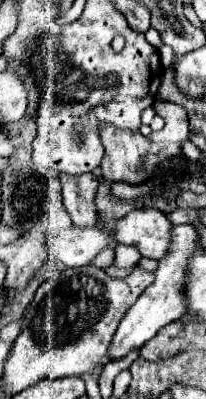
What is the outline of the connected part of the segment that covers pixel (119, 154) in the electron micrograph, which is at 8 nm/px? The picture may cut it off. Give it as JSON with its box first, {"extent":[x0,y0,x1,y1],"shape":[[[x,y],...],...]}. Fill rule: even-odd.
{"extent":[101,102,189,184],"shape":[[[155,102],[157,112],[163,116],[165,126],[159,132],[151,132],[149,136],[143,136],[141,132],[131,132],[131,130],[121,130],[113,128],[111,124],[105,124],[101,128],[101,142],[105,146],[105,158],[101,162],[103,178],[109,182],[127,182],[127,184],[141,184],[147,182],[155,172],[163,166],[173,164],[175,160],[185,160],[181,144],[189,140],[189,118],[183,106],[173,104],[173,102]],[[147,156],[145,166],[141,168],[141,158]]]}

